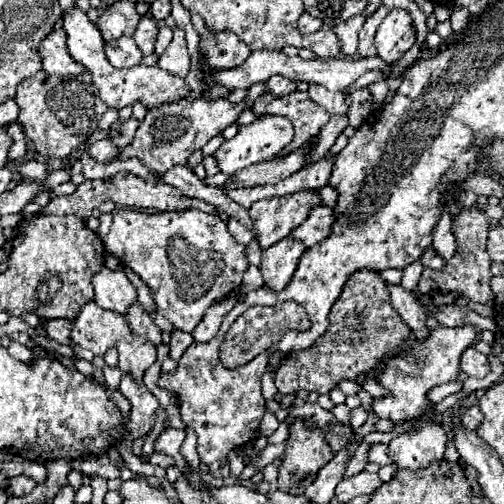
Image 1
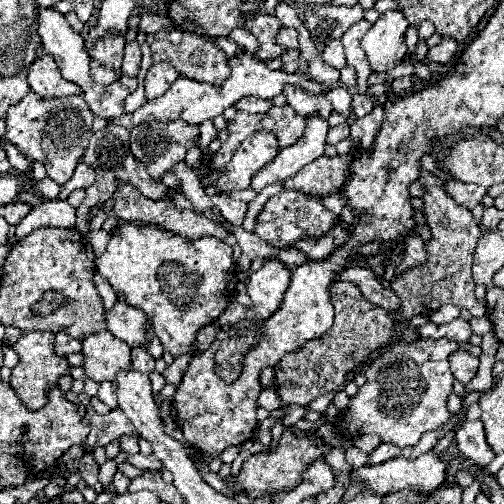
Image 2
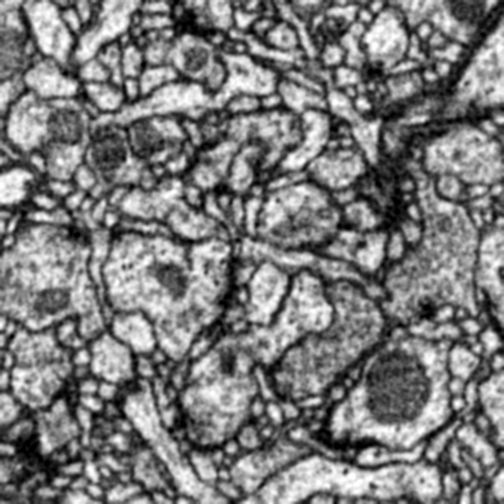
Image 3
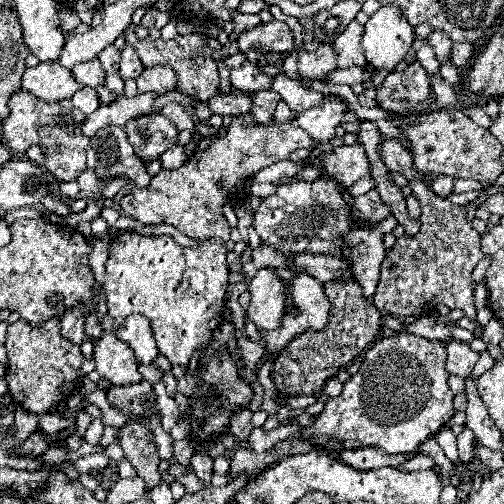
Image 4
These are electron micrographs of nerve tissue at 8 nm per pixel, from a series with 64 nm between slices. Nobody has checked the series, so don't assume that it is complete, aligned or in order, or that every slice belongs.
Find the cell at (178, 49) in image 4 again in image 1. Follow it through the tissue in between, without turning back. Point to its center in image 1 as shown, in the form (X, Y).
(223, 50)

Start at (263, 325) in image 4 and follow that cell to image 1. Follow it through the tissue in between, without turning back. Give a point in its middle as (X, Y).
(278, 264)

